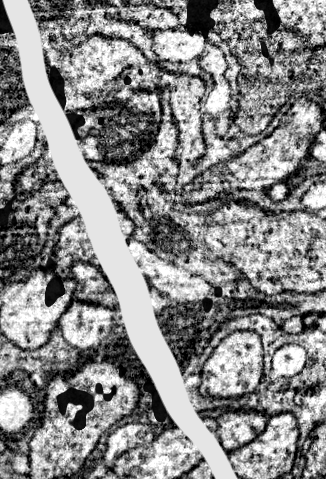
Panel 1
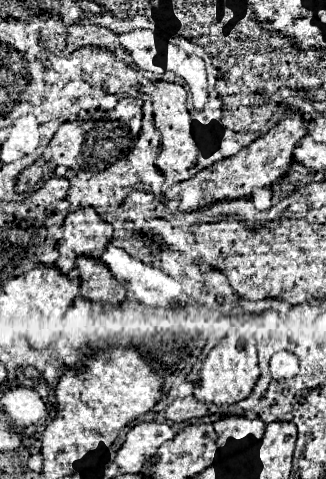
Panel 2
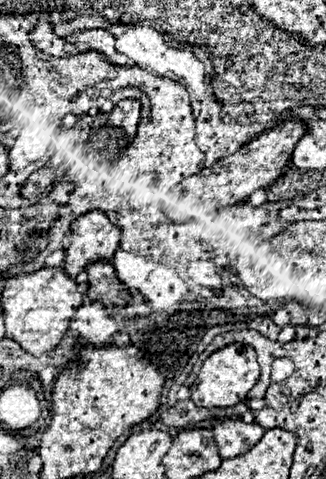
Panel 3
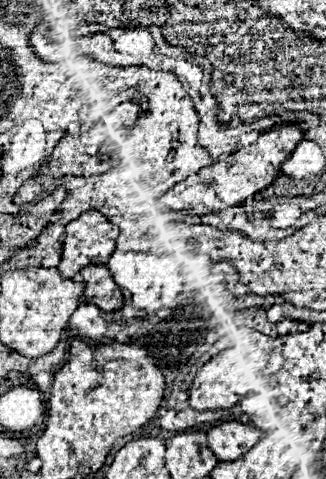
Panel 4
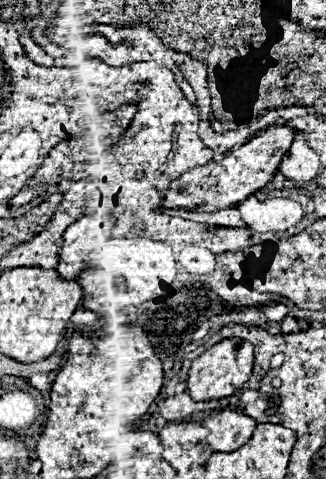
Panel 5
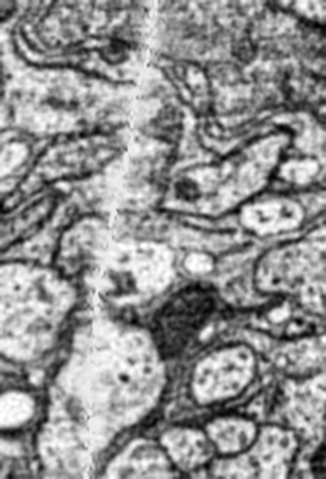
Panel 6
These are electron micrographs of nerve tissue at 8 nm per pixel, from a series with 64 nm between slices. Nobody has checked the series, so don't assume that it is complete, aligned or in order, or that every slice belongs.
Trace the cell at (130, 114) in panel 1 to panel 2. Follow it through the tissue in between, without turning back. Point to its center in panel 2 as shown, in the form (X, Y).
(81, 145)

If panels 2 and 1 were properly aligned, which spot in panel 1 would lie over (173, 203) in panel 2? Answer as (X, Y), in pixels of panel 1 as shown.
(185, 201)

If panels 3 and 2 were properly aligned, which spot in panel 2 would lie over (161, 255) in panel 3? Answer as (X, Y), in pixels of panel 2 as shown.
(151, 252)

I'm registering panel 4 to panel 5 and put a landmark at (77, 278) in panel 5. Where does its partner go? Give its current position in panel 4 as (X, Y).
(78, 275)

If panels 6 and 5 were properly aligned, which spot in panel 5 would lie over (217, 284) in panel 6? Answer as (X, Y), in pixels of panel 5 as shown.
(215, 283)

